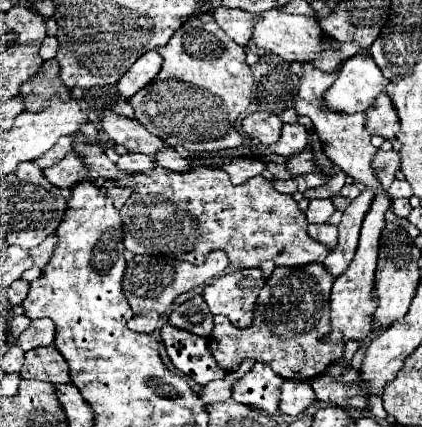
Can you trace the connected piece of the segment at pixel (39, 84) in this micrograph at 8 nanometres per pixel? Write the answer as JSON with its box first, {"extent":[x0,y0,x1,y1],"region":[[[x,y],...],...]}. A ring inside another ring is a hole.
{"extent":[19,59,69,111],"region":[[[49,59],[43,63],[39,73],[35,73],[29,81],[21,85],[19,95],[25,97],[27,111],[41,111],[41,107],[45,107],[45,99],[67,93],[69,89],[61,87],[61,81],[57,79],[57,59]]]}

